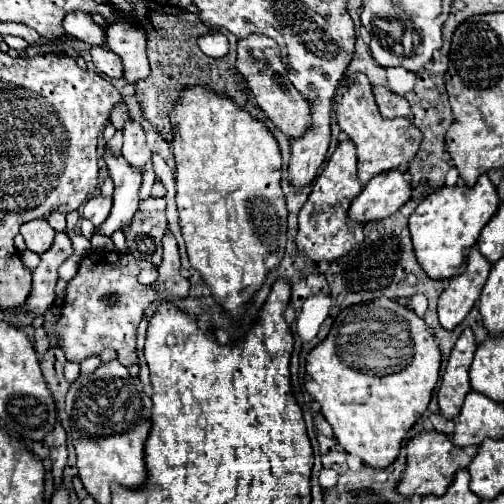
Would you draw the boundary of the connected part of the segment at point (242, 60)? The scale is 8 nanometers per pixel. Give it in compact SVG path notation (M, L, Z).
M250 34L242 40L238 40L236 54L238 54L236 70L248 82L248 86L256 98L256 104L262 108L266 118L272 120L272 124L278 130L282 130L290 140L304 136L306 130L312 128L312 106L304 98L304 94L298 92L292 86L292 82L288 80L288 70L286 70L286 64L282 62L280 48L278 48L276 40L262 36L262 34Z

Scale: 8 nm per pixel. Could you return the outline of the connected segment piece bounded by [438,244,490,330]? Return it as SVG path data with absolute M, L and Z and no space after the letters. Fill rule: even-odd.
M474 244L466 258L464 274L452 276L438 298L438 318L446 330L452 330L456 324L460 324L470 308L476 304L488 272L490 262L480 254L478 246Z

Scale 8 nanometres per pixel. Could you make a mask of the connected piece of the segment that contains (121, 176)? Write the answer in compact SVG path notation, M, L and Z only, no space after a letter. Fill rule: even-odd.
M104 156L106 166L110 170L110 178L114 180L114 196L112 196L112 212L106 218L106 222L100 228L94 228L94 232L112 236L116 230L122 230L126 224L132 222L132 216L138 210L138 188L142 182L142 174L132 170L130 164L118 156Z

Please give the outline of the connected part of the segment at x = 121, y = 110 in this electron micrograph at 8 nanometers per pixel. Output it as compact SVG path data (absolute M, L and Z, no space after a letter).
M120 102L120 104L116 104L116 108L112 110L112 114L110 114L110 122L112 122L112 126L116 128L116 130L122 130L124 128L124 124L130 120L130 116L128 116L128 110L126 110L126 104L124 102Z

